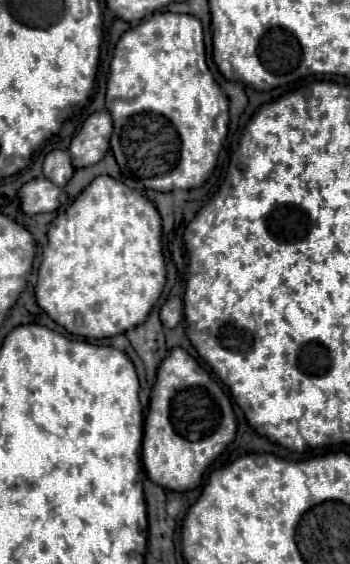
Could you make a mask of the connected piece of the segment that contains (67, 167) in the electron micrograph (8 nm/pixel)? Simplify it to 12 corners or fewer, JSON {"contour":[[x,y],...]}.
{"contour":[[51,151],[43,175],[65,187],[75,169],[67,151]]}

